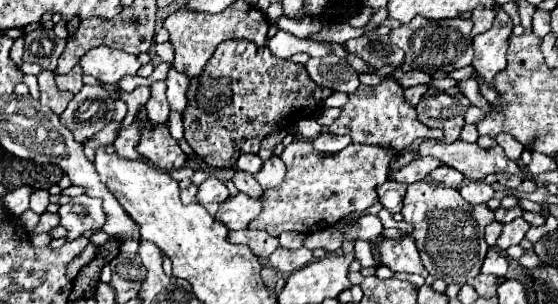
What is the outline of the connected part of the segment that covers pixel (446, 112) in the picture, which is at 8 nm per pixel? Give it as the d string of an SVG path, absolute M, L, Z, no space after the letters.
M430 90L418 102L418 120L430 128L444 130L444 142L456 142L464 126L464 114L468 110L468 98L458 90Z

